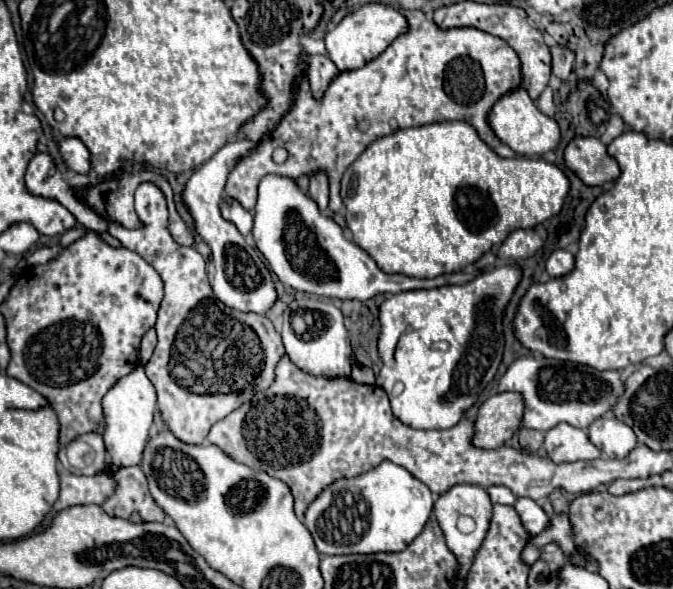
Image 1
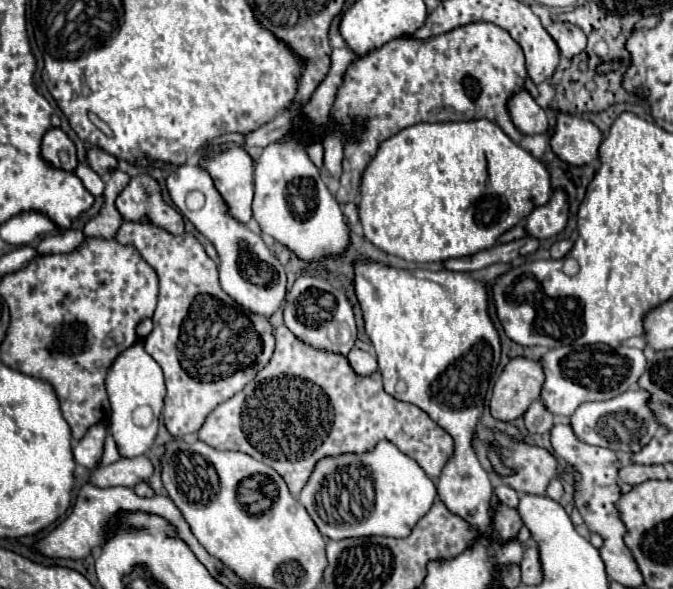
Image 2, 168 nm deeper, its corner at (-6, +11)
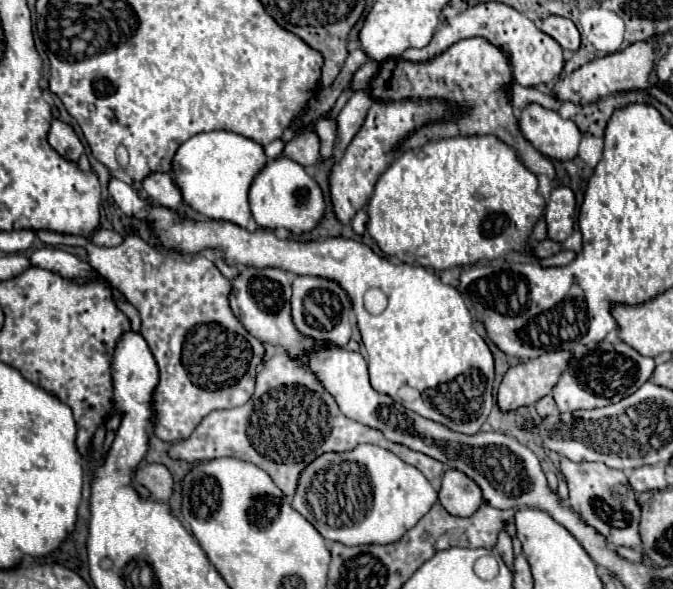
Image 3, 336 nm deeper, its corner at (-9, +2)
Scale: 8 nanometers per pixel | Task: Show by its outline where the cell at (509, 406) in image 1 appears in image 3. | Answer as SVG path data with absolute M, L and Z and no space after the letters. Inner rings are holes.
M551 351L551 353L543 353L537 359L529 359L525 363L515 365L515 367L509 367L509 371L505 373L505 377L499 385L499 393L497 393L499 409L503 413L509 413L509 411L515 411L519 407L535 405L541 397L551 393L551 389L555 387L555 383L561 377L561 371L567 367L567 361L569 361L567 351Z

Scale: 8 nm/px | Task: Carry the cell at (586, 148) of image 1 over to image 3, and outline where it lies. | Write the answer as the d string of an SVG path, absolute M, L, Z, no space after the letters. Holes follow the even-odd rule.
M533 103L523 109L519 125L525 139L529 139L533 147L549 159L571 161L577 157L583 135L573 121L563 121L557 111Z

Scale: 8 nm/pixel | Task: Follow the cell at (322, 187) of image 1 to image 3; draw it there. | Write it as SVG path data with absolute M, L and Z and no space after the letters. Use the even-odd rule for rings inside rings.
M357 91L345 103L341 113L337 115L337 139L335 139L337 149L345 151L349 141L355 137L355 133L363 125L371 103L373 103L373 99L371 99L369 91Z

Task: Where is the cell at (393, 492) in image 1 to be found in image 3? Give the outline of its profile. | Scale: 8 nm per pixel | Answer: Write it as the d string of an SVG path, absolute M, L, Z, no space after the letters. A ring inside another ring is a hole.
M359 445L345 453L325 453L309 463L293 497L297 509L327 541L343 545L389 545L399 541L437 503L437 491L425 475L377 445Z

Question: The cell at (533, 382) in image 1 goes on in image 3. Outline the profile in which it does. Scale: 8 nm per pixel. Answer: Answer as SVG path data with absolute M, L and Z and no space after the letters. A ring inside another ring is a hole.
M601 341L595 347L587 347L587 351L581 357L579 355L571 357L551 395L557 403L559 413L605 407L611 403L619 403L627 395L635 393L645 381L651 379L653 369L655 361L651 357L639 355L633 347L625 343L611 345L607 341Z

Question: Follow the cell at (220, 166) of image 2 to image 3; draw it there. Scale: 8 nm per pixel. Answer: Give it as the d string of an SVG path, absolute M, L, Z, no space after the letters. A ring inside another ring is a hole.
M211 131L193 135L183 143L173 159L173 175L181 187L183 201L201 217L211 221L229 221L247 227L251 219L247 193L255 173L265 165L263 147L243 135L229 131Z

